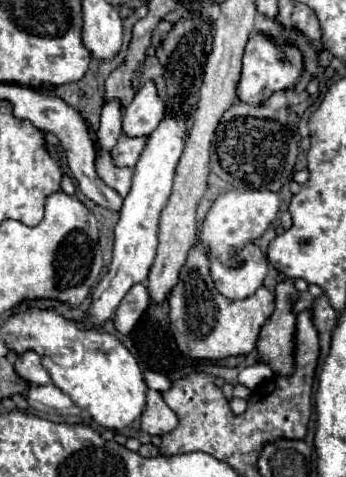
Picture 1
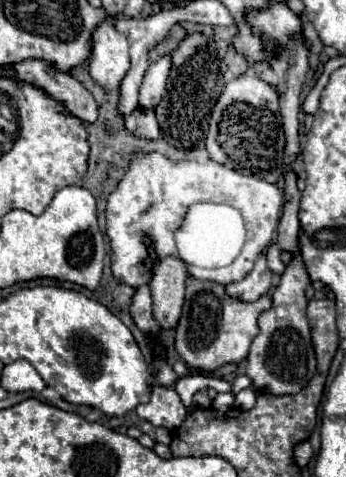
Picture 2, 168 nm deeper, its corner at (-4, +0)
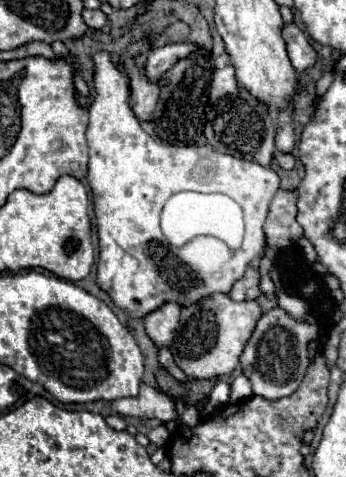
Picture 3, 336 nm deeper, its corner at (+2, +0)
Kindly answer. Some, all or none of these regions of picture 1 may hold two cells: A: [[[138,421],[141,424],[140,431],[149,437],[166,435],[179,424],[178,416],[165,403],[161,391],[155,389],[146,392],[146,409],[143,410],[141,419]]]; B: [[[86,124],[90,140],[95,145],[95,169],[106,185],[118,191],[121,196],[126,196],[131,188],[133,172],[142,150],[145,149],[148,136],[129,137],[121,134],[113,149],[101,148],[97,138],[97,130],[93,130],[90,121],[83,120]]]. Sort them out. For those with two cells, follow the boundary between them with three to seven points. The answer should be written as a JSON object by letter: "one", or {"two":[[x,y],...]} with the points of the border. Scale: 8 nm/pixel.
{"A":"one","B":{"two":[[110,151],[110,156],[116,164],[133,169]]}}

